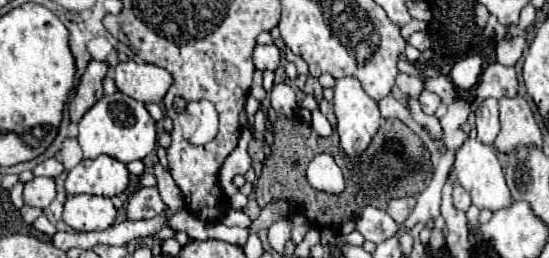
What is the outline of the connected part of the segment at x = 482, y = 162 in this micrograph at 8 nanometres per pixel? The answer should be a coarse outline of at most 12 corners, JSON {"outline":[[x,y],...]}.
{"outline":[[464,140],[454,166],[480,210],[512,204],[492,146]]}

